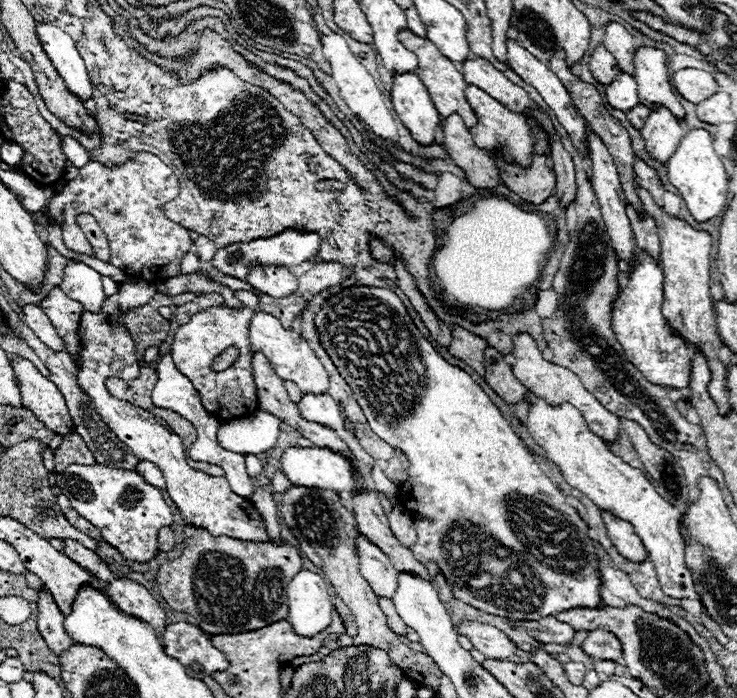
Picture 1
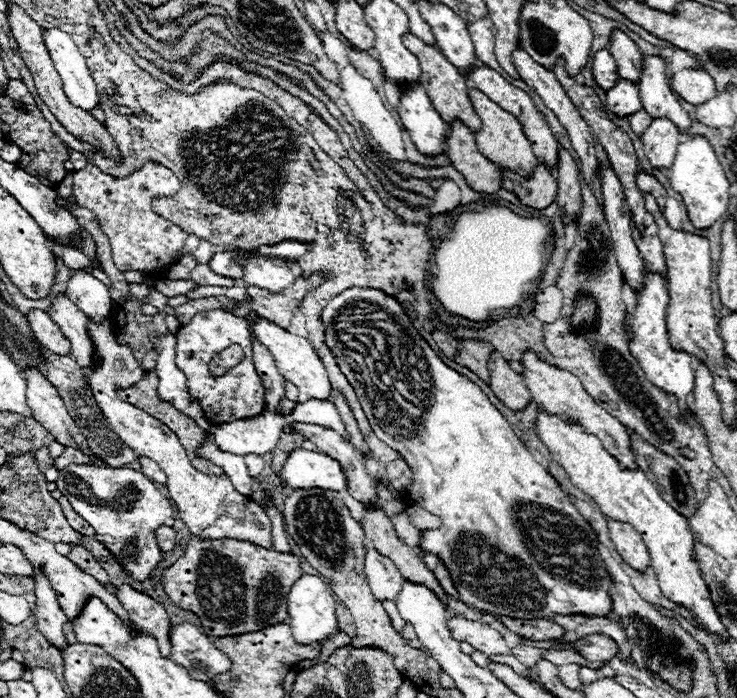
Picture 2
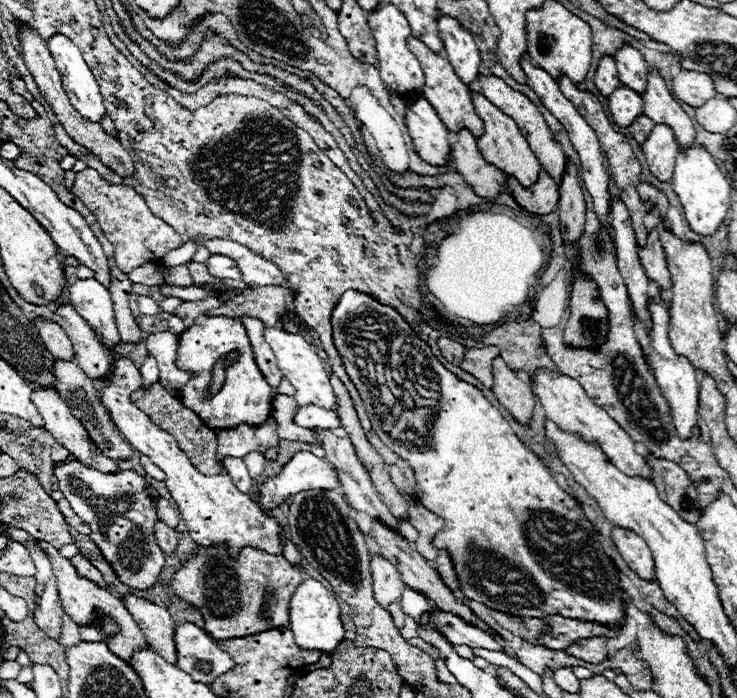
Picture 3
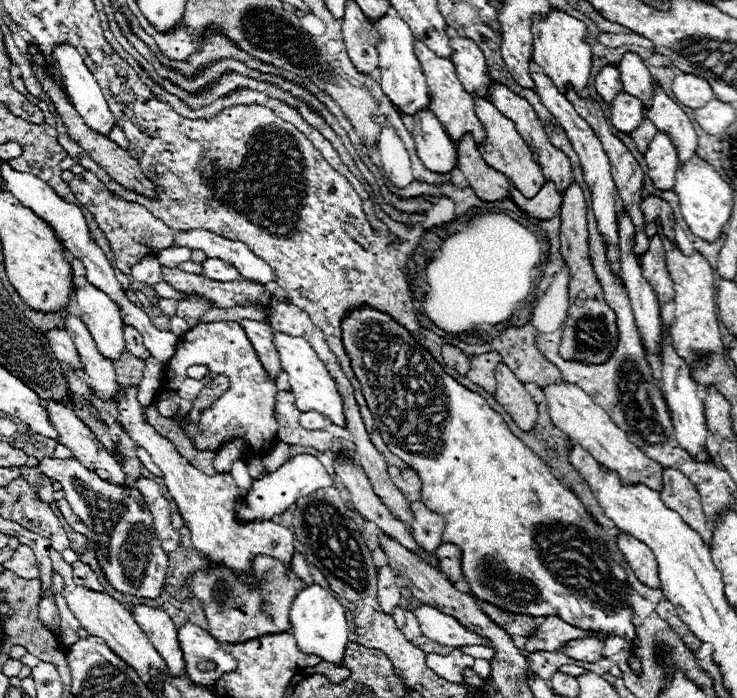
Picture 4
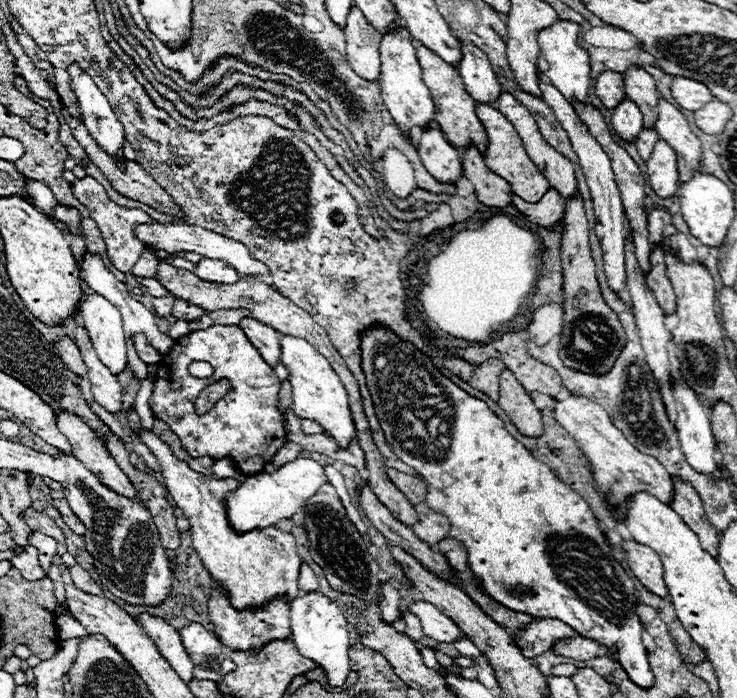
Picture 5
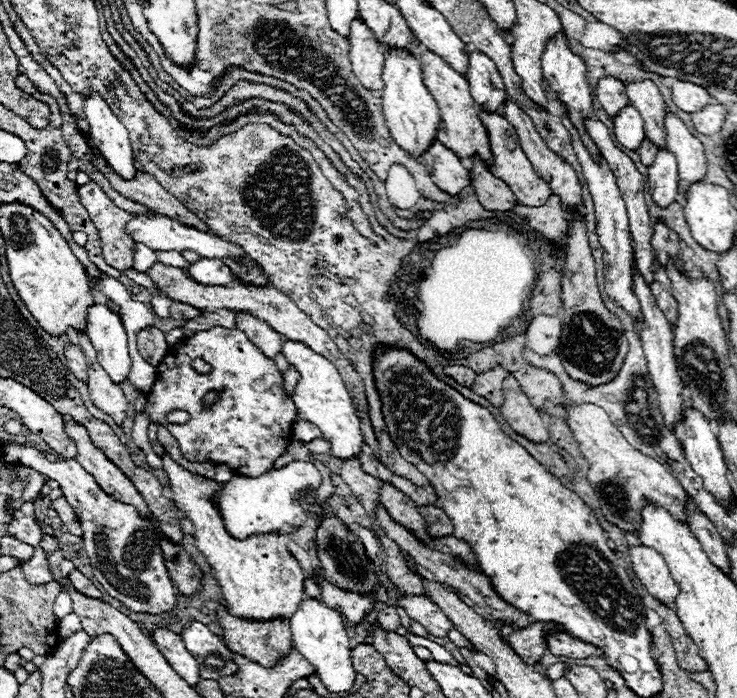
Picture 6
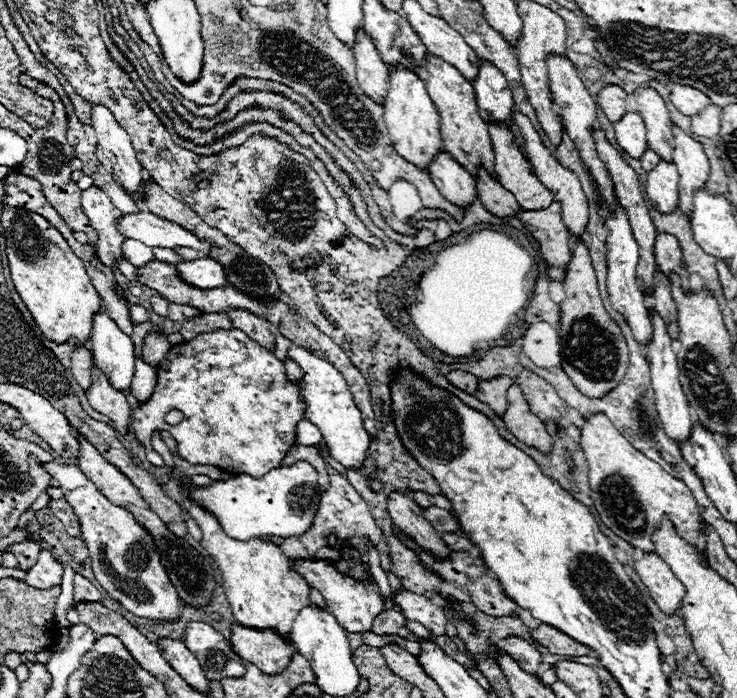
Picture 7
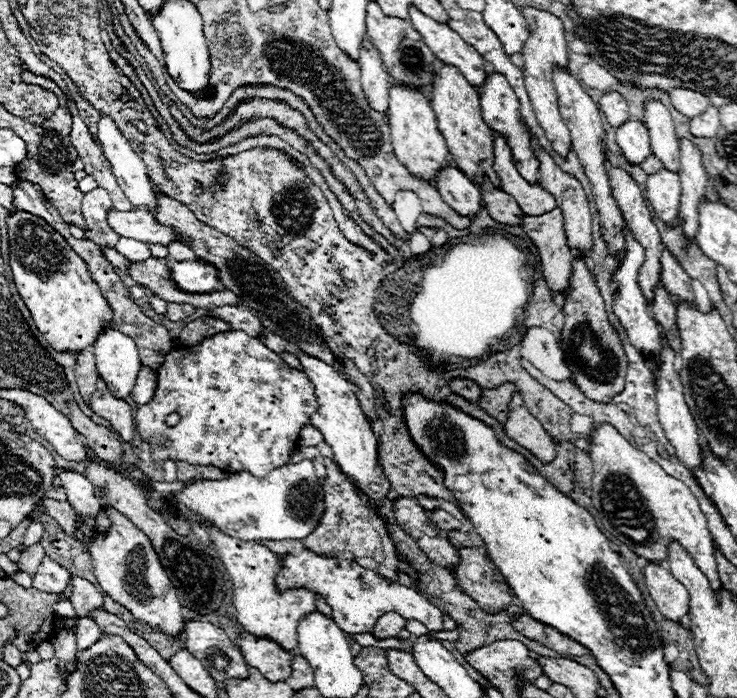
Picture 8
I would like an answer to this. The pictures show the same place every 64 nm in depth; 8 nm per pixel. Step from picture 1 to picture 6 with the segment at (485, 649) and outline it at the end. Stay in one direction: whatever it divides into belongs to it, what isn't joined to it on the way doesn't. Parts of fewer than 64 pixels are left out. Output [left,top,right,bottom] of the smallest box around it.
[400,596,454,638]

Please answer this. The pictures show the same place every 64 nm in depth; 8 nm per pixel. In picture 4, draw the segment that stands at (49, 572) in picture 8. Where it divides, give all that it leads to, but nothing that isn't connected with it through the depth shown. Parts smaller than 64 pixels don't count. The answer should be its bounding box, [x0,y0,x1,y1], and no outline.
[2,544,38,578]

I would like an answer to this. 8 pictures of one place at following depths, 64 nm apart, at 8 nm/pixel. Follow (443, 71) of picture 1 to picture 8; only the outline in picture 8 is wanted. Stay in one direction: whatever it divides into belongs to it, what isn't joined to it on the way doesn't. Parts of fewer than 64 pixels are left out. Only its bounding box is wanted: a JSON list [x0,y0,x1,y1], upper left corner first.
[428,64,500,188]

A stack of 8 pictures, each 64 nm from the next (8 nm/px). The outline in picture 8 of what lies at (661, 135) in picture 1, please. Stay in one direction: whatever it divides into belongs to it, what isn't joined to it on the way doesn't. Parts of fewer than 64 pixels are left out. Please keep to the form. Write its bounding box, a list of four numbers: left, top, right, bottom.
[646,168,680,224]

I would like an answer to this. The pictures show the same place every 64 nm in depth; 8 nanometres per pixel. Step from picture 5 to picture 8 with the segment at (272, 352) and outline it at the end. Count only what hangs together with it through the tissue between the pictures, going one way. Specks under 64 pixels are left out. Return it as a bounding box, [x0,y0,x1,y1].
[208,306,266,338]

